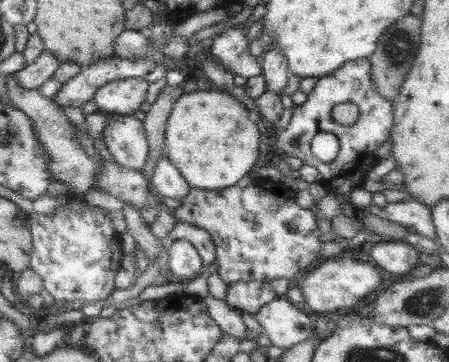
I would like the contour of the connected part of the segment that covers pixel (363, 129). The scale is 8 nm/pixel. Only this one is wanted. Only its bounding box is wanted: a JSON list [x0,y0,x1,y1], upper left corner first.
[276,57,394,219]

